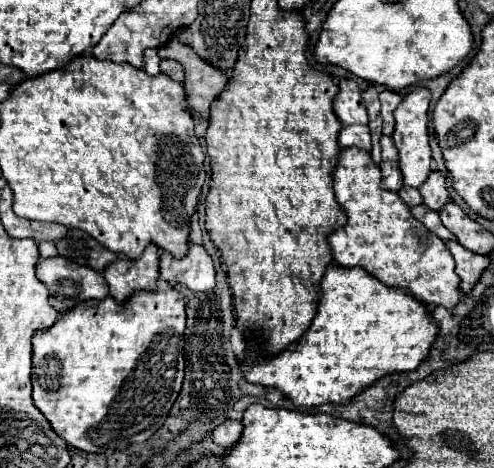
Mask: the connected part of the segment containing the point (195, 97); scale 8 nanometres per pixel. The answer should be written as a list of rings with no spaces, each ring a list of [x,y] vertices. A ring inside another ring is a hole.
[[[172,38],[168,44],[158,48],[158,56],[162,60],[178,60],[186,70],[186,100],[196,122],[210,118],[212,102],[224,92],[228,76],[222,70],[216,70],[208,62],[204,62],[190,46]]]

